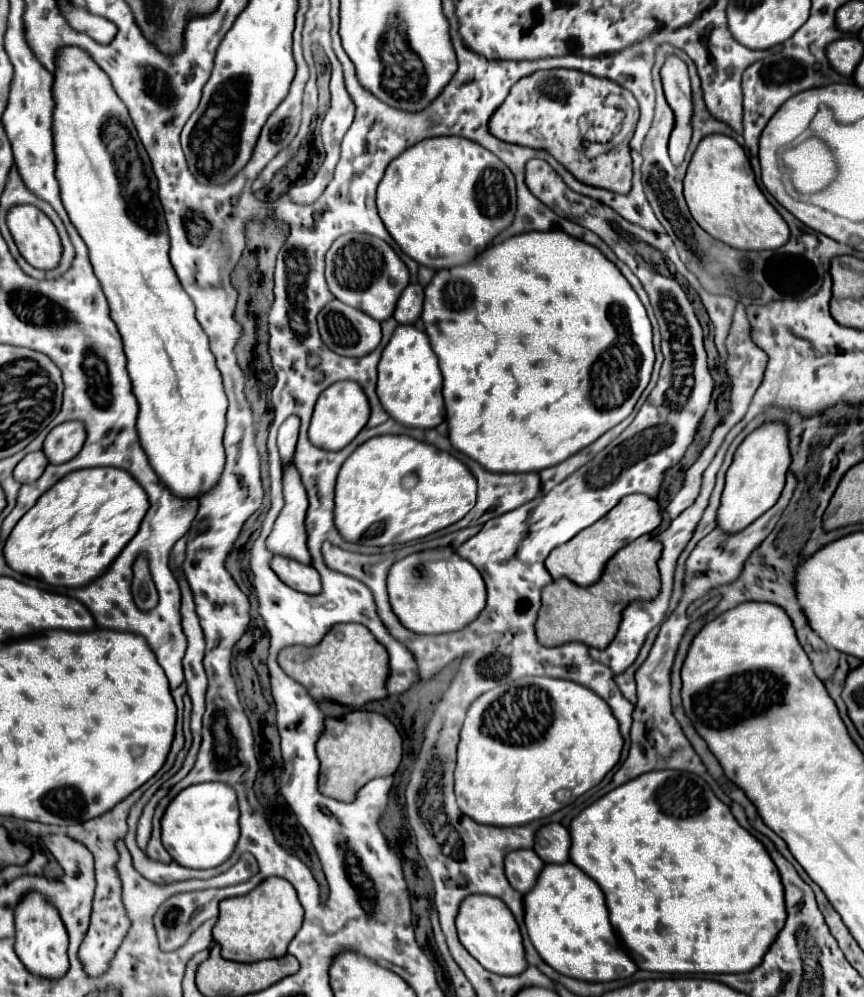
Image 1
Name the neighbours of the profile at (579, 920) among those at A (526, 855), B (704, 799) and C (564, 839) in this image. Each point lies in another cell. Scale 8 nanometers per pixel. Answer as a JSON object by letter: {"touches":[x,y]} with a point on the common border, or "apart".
{"A":{"touches":[537,880]},"B":{"touches":[608,912]},"C":{"touches":[557,863]}}

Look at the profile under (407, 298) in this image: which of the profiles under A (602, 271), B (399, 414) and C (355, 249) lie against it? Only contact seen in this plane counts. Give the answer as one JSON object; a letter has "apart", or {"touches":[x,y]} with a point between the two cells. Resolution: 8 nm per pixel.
{"A":{"touches":[423,303]},"B":{"touches":[406,324]},"C":{"touches":[397,300]}}

